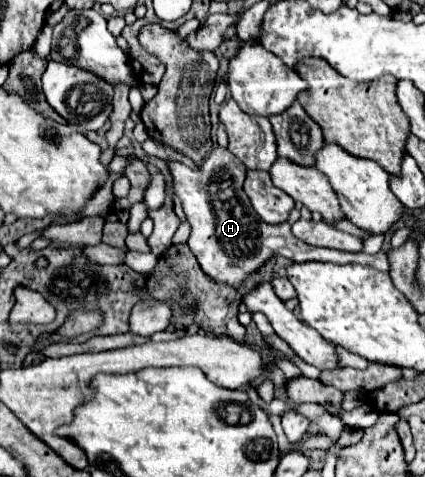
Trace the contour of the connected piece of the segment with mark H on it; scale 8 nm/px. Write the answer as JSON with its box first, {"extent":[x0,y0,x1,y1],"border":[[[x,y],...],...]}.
{"extent":[169,147,389,289],"border":[[[215,147],[211,155],[193,167],[185,167],[181,163],[169,163],[173,175],[173,191],[183,203],[183,211],[187,221],[191,223],[189,247],[197,257],[201,269],[215,281],[239,289],[241,283],[259,271],[273,255],[281,255],[295,263],[305,261],[327,261],[327,263],[363,263],[375,267],[379,271],[389,271],[387,255],[383,251],[375,255],[367,253],[339,253],[335,249],[315,249],[295,239],[291,233],[291,225],[271,225],[259,219],[259,215],[251,209],[249,197],[243,191],[245,171],[247,167],[223,147]]]}

